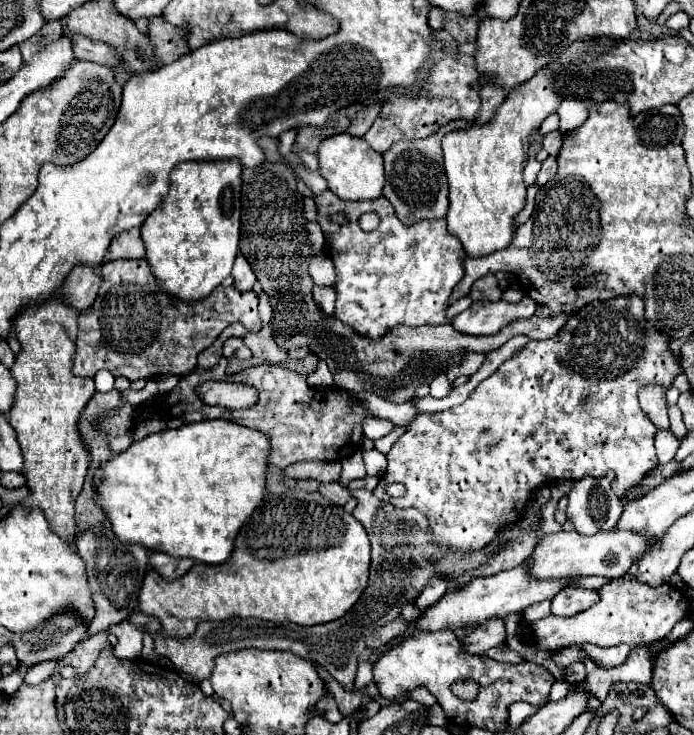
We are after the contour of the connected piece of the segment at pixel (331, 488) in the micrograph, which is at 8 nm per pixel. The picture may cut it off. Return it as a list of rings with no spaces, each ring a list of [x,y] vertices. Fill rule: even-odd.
[[[326,483],[326,485],[320,485],[318,489],[326,499],[330,499],[332,503],[336,505],[346,505],[346,501],[350,501],[350,491],[348,487],[342,487],[340,483]]]

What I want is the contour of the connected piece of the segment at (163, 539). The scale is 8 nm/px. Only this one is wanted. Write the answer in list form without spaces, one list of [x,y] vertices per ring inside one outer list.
[[[210,419],[210,421],[198,421],[198,423],[188,423],[182,425],[180,429],[166,429],[154,435],[144,437],[142,441],[134,441],[126,451],[114,455],[110,461],[106,461],[104,467],[100,467],[96,471],[94,483],[96,483],[96,491],[98,497],[96,501],[102,505],[104,513],[110,517],[112,521],[112,529],[118,535],[120,541],[130,541],[130,543],[140,543],[150,551],[164,551],[176,559],[182,557],[190,557],[194,561],[200,563],[210,563],[210,565],[220,565],[222,561],[230,559],[230,553],[234,551],[234,537],[238,535],[238,529],[242,529],[242,525],[252,517],[254,509],[258,509],[258,505],[262,503],[264,491],[266,491],[266,473],[268,473],[268,455],[270,455],[270,439],[266,435],[262,435],[262,431],[254,431],[248,427],[242,427],[238,423],[230,423],[224,419]]]

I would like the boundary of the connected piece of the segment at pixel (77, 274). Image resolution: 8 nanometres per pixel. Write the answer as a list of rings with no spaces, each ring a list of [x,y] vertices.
[[[76,265],[70,271],[70,277],[66,277],[62,285],[62,295],[72,307],[76,307],[76,311],[82,311],[94,303],[98,287],[102,283],[100,267],[102,265]]]

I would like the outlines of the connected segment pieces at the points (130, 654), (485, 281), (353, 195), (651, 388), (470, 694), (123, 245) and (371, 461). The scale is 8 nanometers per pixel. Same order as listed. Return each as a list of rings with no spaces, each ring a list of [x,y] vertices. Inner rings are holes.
[[[128,619],[112,625],[110,633],[114,633],[118,637],[118,643],[112,647],[112,653],[120,659],[138,659],[140,651],[142,651],[142,637],[144,637],[144,629],[138,625],[132,625]]]
[[[494,275],[490,277],[482,277],[478,279],[472,289],[470,289],[470,297],[473,301],[492,301],[496,302],[502,298],[502,289],[498,287],[498,281]]]
[[[348,133],[334,135],[322,141],[318,149],[320,159],[320,175],[328,181],[328,189],[344,201],[360,201],[360,199],[378,199],[382,197],[382,189],[386,183],[382,155],[374,153],[364,139],[350,137]]]
[[[648,385],[640,389],[640,409],[656,425],[656,429],[668,429],[668,407],[666,407],[666,389],[658,385]]]
[[[466,681],[464,685],[454,685],[454,693],[462,699],[474,699],[478,693],[478,685],[474,681]]]
[[[128,229],[126,233],[118,233],[108,249],[110,259],[142,259],[144,253],[146,249],[140,239],[140,229]]]
[[[376,449],[362,451],[362,455],[364,455],[364,465],[366,465],[368,475],[382,479],[384,471],[386,471],[386,457],[382,453],[378,453]]]

